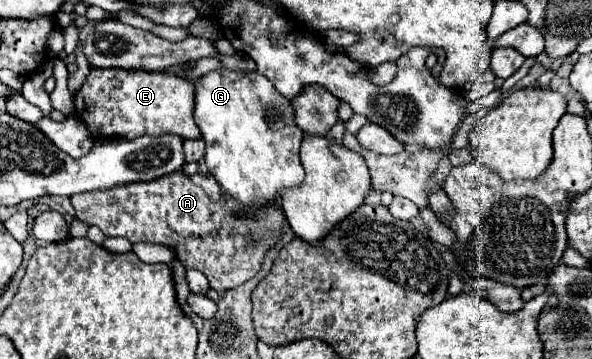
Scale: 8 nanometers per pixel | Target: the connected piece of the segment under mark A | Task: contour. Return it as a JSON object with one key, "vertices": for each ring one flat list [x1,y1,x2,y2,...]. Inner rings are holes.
{"vertices":[[180,171,148,183,122,185,106,191,78,193,78,195,72,195,70,201,72,201,72,207,76,209,76,217,86,225,100,227,106,237,126,237,130,243,162,243,162,245,174,247,180,261,190,269,202,271,208,277,210,287,216,291,234,289,246,283,250,277,254,277,260,271,266,251,280,241,280,229,284,221,284,213,274,205,262,209,262,213,252,211,248,207,242,207,234,199,224,199,214,177,184,175],[250,233,258,237,256,245,246,243,246,235]]}

